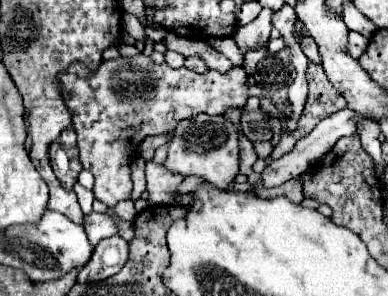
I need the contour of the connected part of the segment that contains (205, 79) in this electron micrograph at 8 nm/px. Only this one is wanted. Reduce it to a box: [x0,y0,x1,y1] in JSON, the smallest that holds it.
[60,53,248,207]

